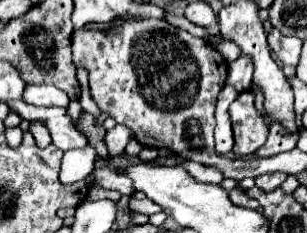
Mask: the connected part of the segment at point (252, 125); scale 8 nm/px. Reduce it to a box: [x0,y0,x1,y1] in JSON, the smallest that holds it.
[229,92,269,156]

